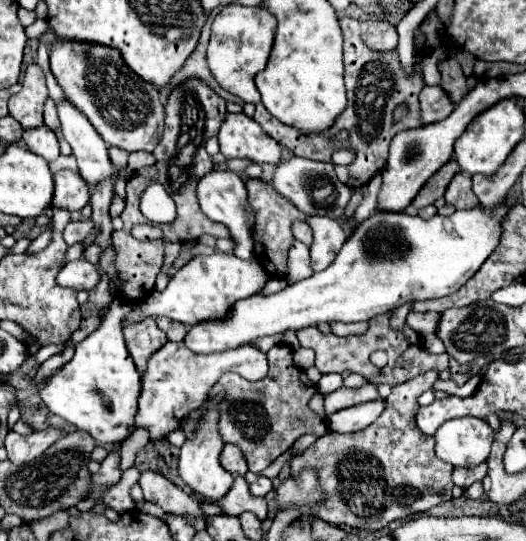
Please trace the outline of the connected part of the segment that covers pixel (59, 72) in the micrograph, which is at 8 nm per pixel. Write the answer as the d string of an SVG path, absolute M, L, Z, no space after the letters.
M55 37L51 43L51 73L55 75L59 87L65 93L65 99L75 105L89 123L97 129L97 133L103 137L103 141L111 147L119 147L125 151L153 151L155 145L161 139L163 133L163 105L159 101L159 93L149 81L141 81L127 65L121 61L121 53L117 49L107 45L89 45L89 41L61 41L61 37Z

